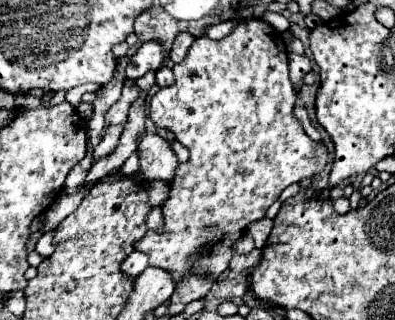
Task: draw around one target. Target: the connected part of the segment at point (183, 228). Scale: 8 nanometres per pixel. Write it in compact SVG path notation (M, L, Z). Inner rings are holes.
M248 18L248 20L240 20L234 30L222 38L222 40L210 40L206 36L196 38L194 44L188 50L188 56L184 62L174 66L174 76L176 76L176 84L168 86L168 88L160 88L152 98L150 98L150 118L158 128L166 128L170 132L174 132L176 140L180 144L184 144L190 150L190 160L186 164L180 164L176 168L176 174L170 182L170 196L168 200L162 204L162 214L164 214L164 226L162 230L148 230L146 236L142 240L138 240L134 244L134 250L140 250L148 256L148 264L154 268L162 268L168 270L174 278L174 282L182 282L186 276L194 274L194 276L204 276L204 278L218 278L230 264L232 260L232 246L244 236L242 232L256 220L262 220L266 216L266 210L280 198L282 190L294 182L302 182L312 178L314 174L318 174L324 166L326 166L326 146L320 142L314 142L312 138L308 138L308 134L304 132L300 120L294 116L294 104L296 104L296 90L290 82L288 76L288 52L284 46L284 38L280 32L276 32L270 24L266 24L260 18Z

